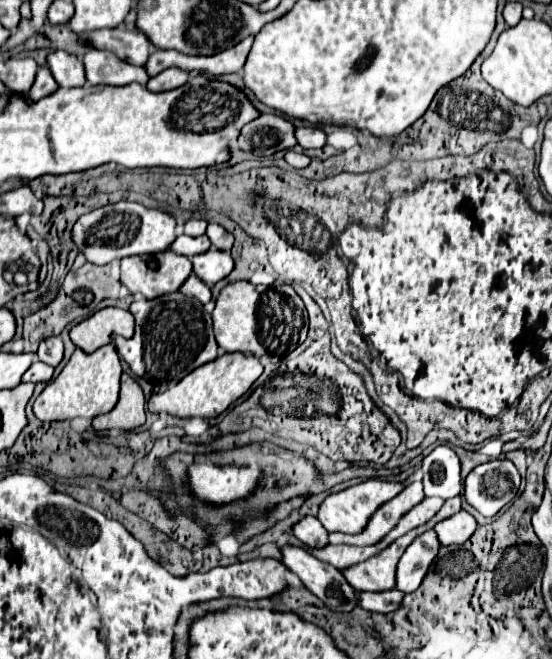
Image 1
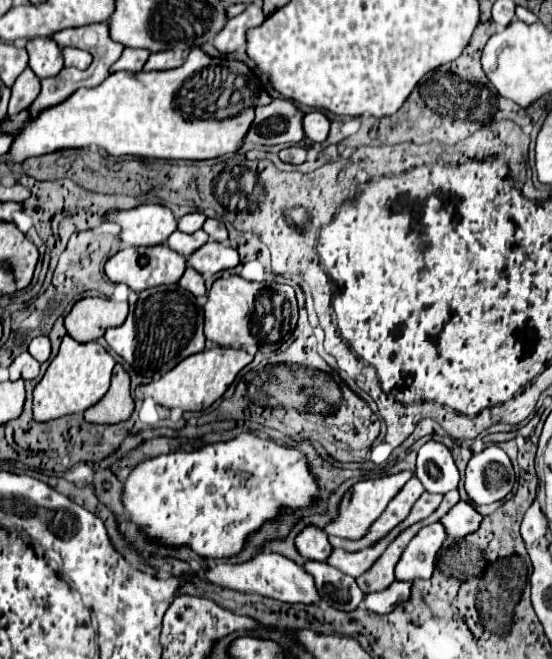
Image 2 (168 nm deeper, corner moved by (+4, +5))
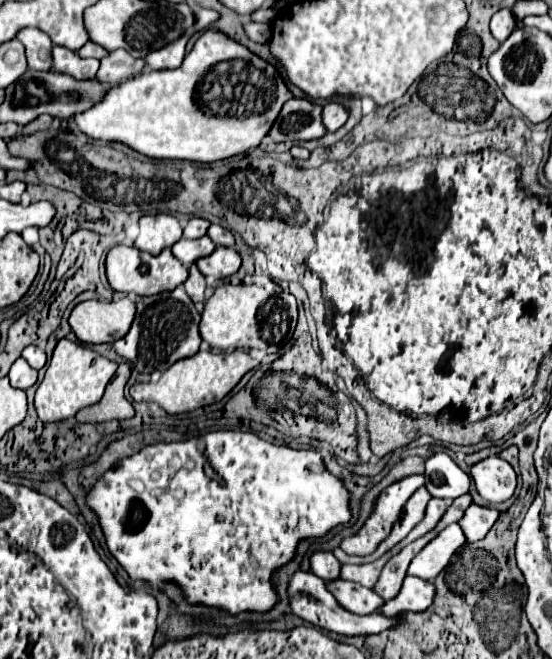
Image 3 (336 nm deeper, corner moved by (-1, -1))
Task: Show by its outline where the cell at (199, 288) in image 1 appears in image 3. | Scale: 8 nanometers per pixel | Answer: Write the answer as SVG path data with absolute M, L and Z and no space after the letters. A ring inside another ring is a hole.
M193 265L191 269L189 269L189 279L187 279L187 283L183 283L185 285L185 291L187 291L187 295L197 303L197 301L205 301L205 297L203 297L203 293L205 293L205 277L199 273L199 269Z

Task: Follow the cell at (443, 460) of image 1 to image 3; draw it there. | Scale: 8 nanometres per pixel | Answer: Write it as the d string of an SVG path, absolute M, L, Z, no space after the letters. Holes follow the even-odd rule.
M435 453L425 461L425 487L433 497L457 499L469 485L469 475L447 453Z

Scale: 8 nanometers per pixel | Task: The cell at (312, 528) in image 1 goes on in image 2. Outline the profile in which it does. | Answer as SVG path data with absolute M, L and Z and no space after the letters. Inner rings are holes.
M306 527L296 537L296 547L300 555L308 561L326 561L332 553L332 545L328 543L328 537L318 527Z

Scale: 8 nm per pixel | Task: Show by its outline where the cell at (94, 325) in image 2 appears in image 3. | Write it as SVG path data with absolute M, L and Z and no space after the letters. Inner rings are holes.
M125 297L119 301L83 301L69 317L71 331L81 343L113 343L127 335L135 317L135 303Z

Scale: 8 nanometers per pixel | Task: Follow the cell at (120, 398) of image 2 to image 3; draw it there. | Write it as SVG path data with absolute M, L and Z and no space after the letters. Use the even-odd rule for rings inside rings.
M121 363L115 377L111 379L109 387L105 389L105 399L93 407L85 407L79 411L77 421L81 423L105 423L115 419L131 419L135 415L133 405L125 399L125 385L131 375L131 367L127 363Z

